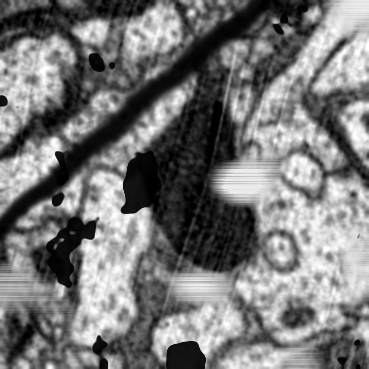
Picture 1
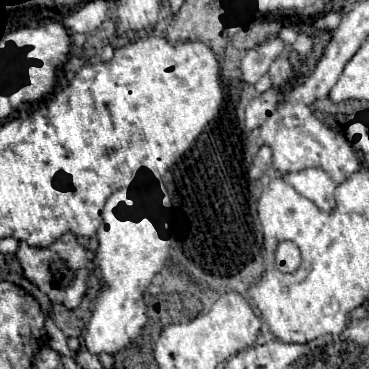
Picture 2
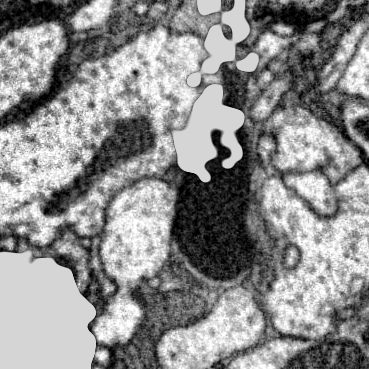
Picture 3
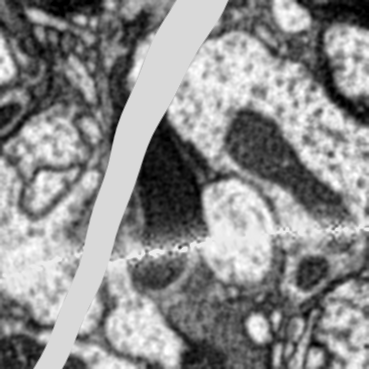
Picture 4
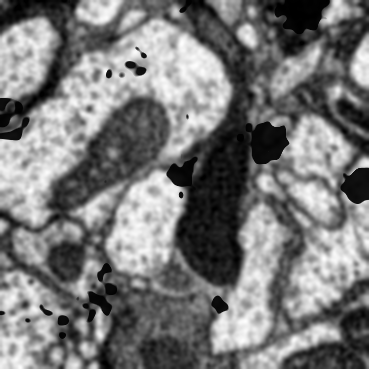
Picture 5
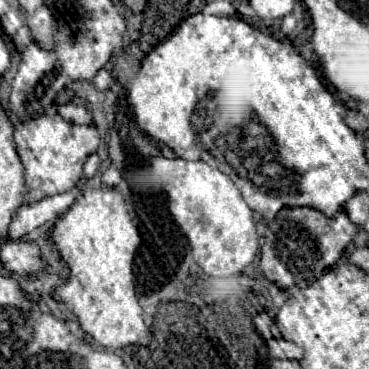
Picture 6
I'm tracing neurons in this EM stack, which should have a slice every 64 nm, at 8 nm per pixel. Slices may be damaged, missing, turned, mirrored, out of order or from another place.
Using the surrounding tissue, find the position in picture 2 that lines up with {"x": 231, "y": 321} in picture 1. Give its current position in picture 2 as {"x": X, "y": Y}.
{"x": 237, "y": 327}

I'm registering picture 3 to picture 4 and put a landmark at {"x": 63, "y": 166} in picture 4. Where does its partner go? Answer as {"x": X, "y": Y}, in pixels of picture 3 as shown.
{"x": 298, "y": 173}

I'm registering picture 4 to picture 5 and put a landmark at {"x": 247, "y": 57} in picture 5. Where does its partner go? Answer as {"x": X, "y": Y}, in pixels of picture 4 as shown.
{"x": 110, "y": 49}

